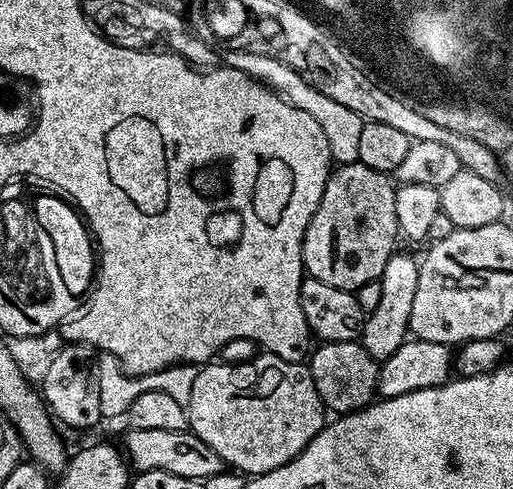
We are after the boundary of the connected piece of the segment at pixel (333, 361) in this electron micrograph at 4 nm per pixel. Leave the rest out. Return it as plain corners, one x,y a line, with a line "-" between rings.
360,340
346,342
324,342
320,349
310,356
310,367
314,386
320,395
325,409
332,414
347,414
367,408
377,395
376,383
380,373
380,365
371,356

